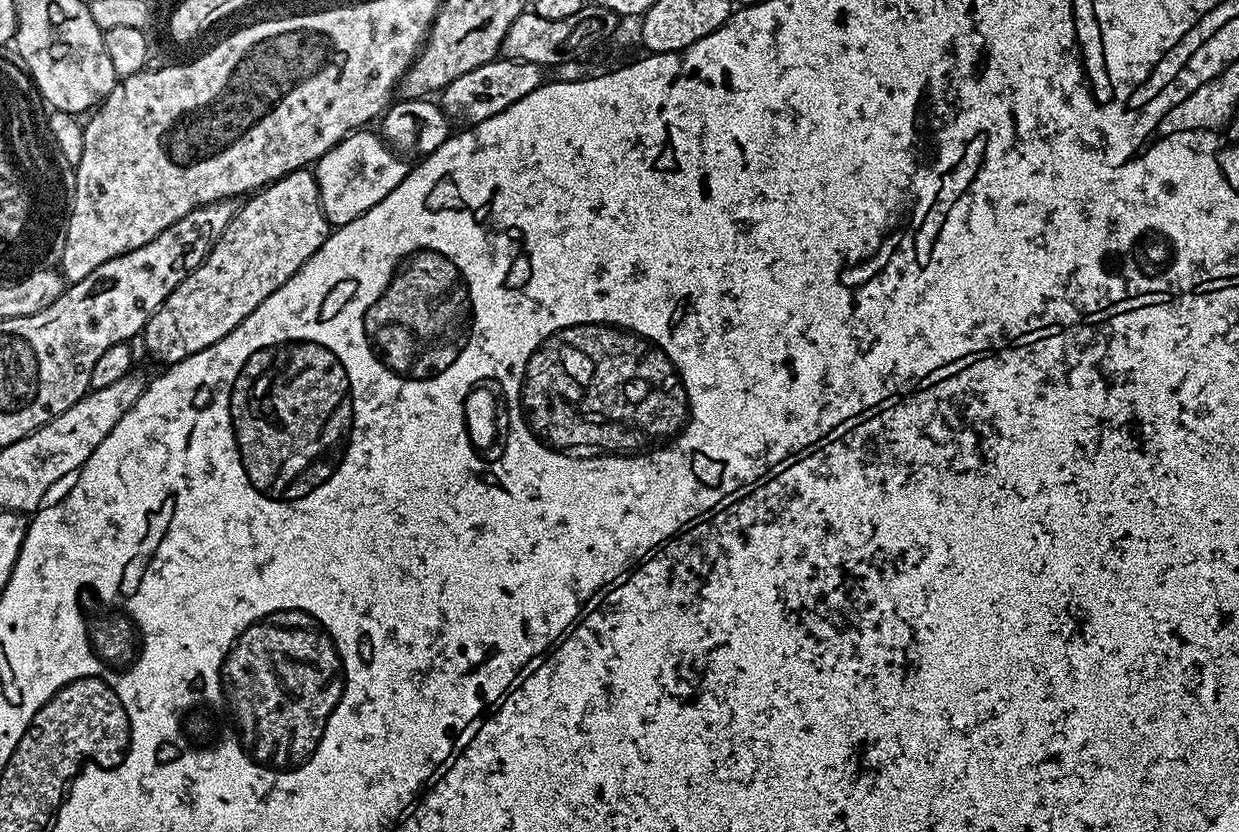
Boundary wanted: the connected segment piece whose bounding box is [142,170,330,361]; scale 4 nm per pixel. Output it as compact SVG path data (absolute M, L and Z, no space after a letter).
M311 171L288 172L282 179L259 189L247 203L228 223L222 238L218 238L208 257L185 275L176 291L170 292L163 306L149 318L142 340L148 343L150 351L160 356L172 356L173 361L178 361L198 350L209 348L230 334L230 330L237 328L263 300L270 298L278 286L285 284L324 245L330 225L320 205L318 182Z

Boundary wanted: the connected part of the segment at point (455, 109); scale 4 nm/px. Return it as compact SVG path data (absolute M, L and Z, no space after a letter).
M497 58L470 70L470 74L462 74L462 78L454 78L454 82L439 93L438 103L453 125L481 124L486 118L494 118L494 114L502 114L502 110L514 106L514 102L526 98L526 94L538 90L545 83L544 72L545 69L538 64Z

